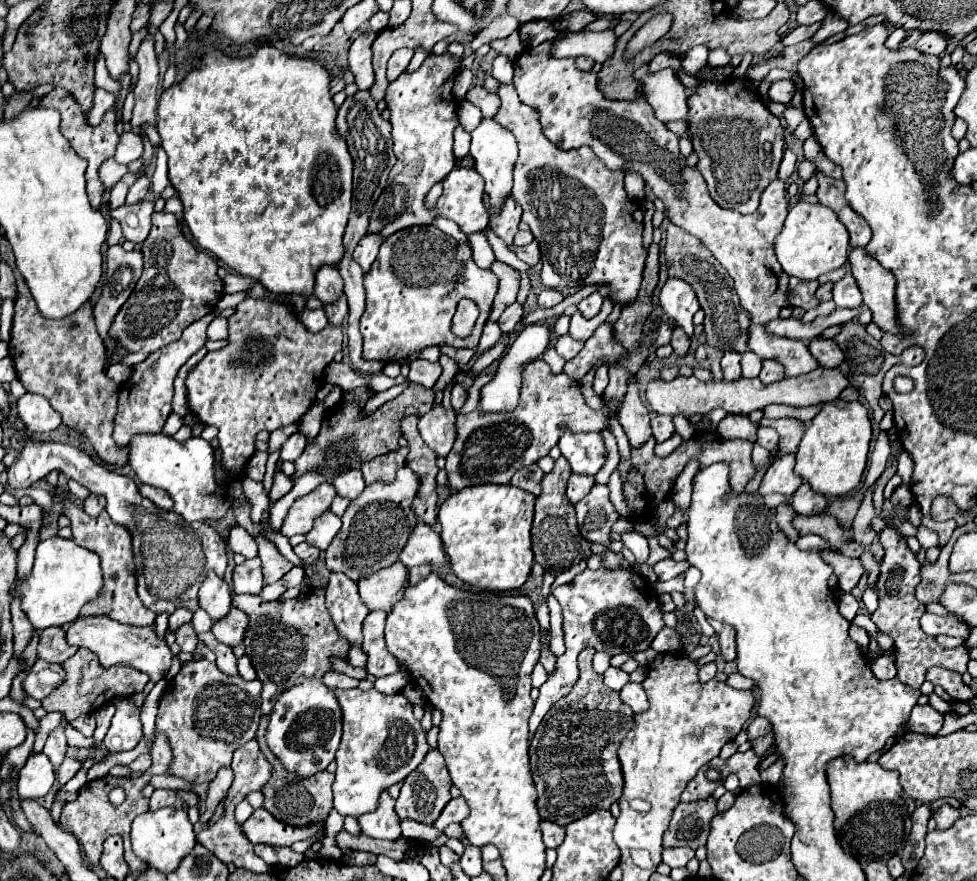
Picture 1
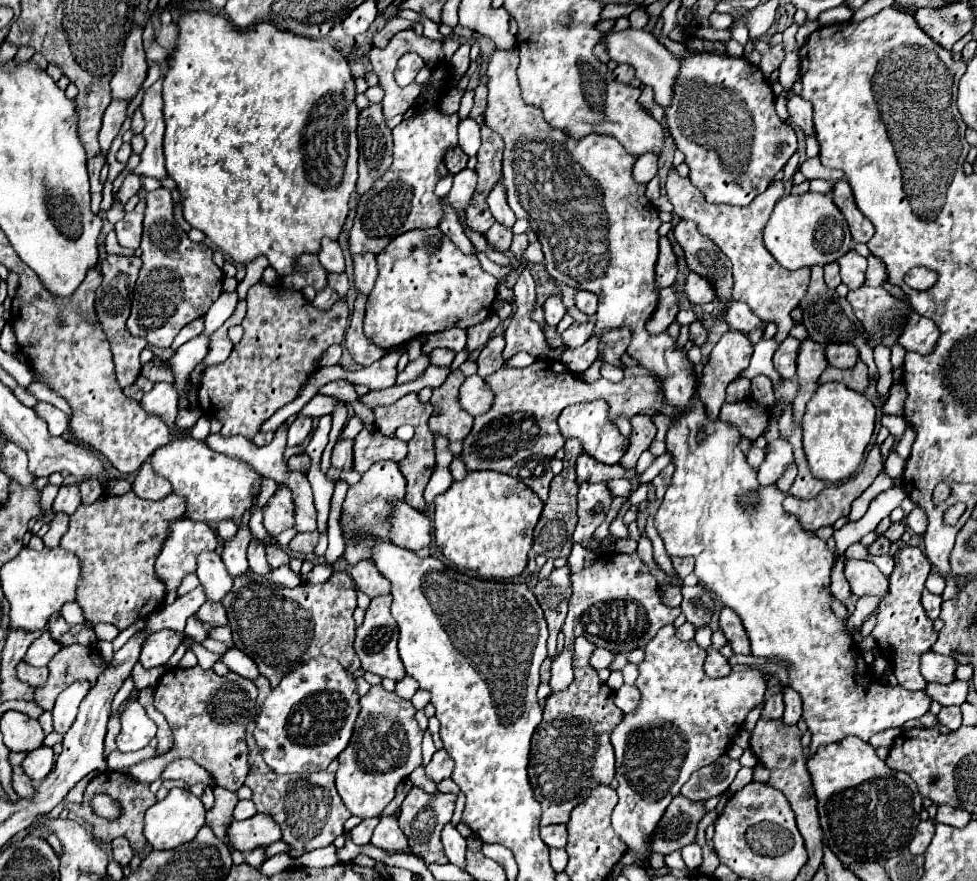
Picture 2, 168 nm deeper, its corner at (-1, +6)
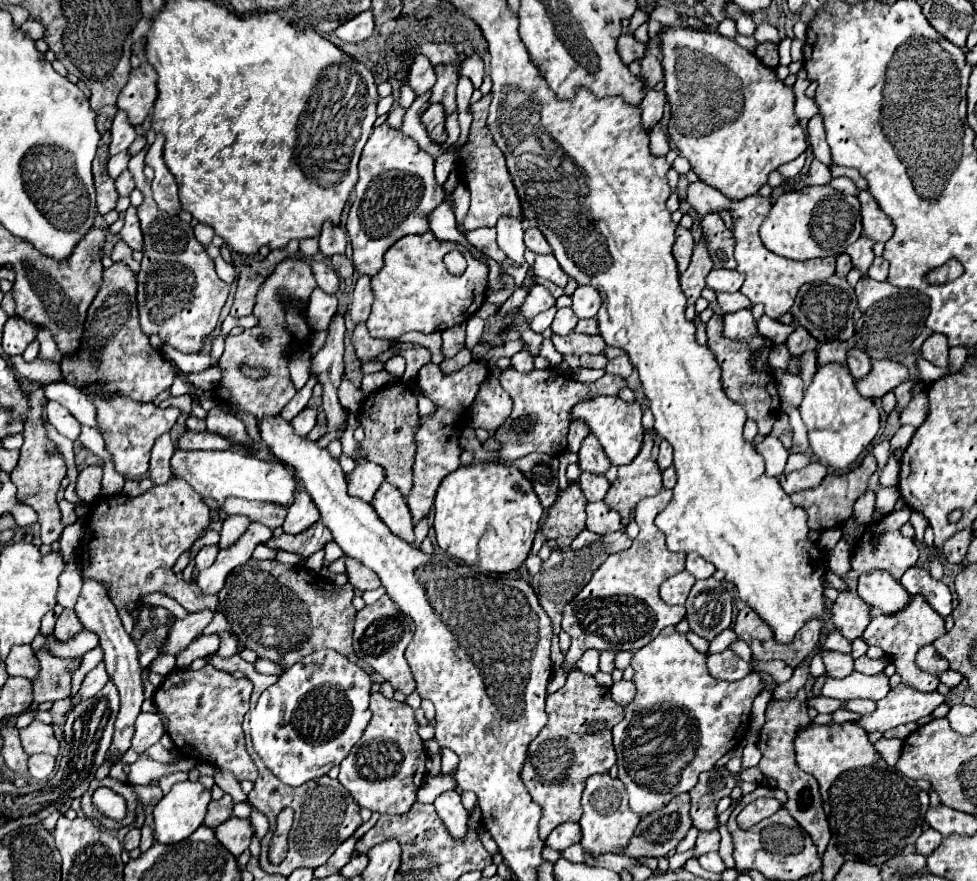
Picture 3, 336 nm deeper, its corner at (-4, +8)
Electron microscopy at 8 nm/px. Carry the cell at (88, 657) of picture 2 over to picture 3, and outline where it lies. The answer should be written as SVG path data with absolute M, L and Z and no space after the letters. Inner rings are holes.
M36 652L36 658L40 660L40 674L32 680L34 702L42 704L68 698L72 690L70 678L80 668L82 658L60 660L50 652Z

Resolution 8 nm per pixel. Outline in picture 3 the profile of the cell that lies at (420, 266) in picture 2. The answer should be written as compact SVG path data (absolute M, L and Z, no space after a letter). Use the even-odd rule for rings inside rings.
M432 230L424 234L408 234L388 248L382 270L372 278L376 300L368 318L370 336L380 340L394 340L406 332L434 332L466 322L486 300L488 266L476 260L470 250L456 242L440 242ZM450 250L460 250L468 268L460 276L452 276L442 258Z

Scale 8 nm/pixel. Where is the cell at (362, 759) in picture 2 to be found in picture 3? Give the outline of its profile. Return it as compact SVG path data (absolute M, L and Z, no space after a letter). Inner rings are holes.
M382 692L370 696L372 720L368 722L360 742L340 764L340 784L352 794L358 806L380 814L404 814L416 798L416 790L424 782L426 750L418 736L418 722L414 710L406 702L384 698Z

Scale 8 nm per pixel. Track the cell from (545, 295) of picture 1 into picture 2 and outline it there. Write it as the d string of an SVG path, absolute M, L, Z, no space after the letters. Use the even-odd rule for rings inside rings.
M549 296L547 302L543 304L543 308L545 308L545 322L549 326L557 326L563 320L565 312L567 312L559 296Z

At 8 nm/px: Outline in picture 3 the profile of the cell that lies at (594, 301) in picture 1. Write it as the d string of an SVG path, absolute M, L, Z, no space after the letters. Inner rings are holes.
M578 286L570 298L572 298L572 310L578 318L594 318L602 304L600 292L592 286Z

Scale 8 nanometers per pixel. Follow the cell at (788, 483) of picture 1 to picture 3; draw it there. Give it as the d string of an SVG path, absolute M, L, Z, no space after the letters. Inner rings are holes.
M768 436L764 442L760 442L756 446L756 450L762 454L764 462L766 462L766 474L772 476L772 478L778 478L784 470L784 464L788 460L788 450L784 448L784 444L774 438L774 436Z

